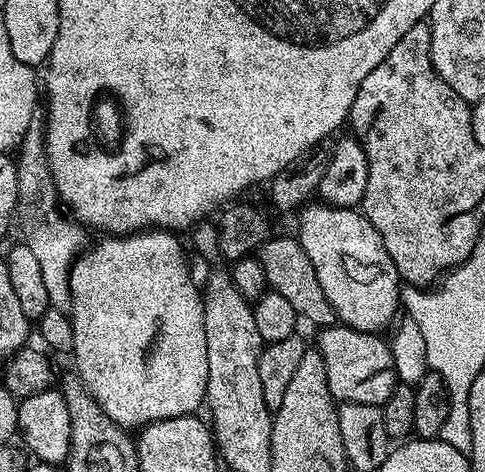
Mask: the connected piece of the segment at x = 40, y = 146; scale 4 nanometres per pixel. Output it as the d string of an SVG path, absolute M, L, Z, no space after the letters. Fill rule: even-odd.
M36 110L32 114L32 122L28 122L28 130L16 152L16 163L20 201L16 209L16 224L17 227L18 224L22 227L21 239L40 261L40 271L44 287L48 290L50 306L69 309L70 265L76 259L76 251L74 252L73 246L70 245L71 221L64 215L58 195L54 191L54 181L50 179L50 169L46 162L46 116L41 111Z

